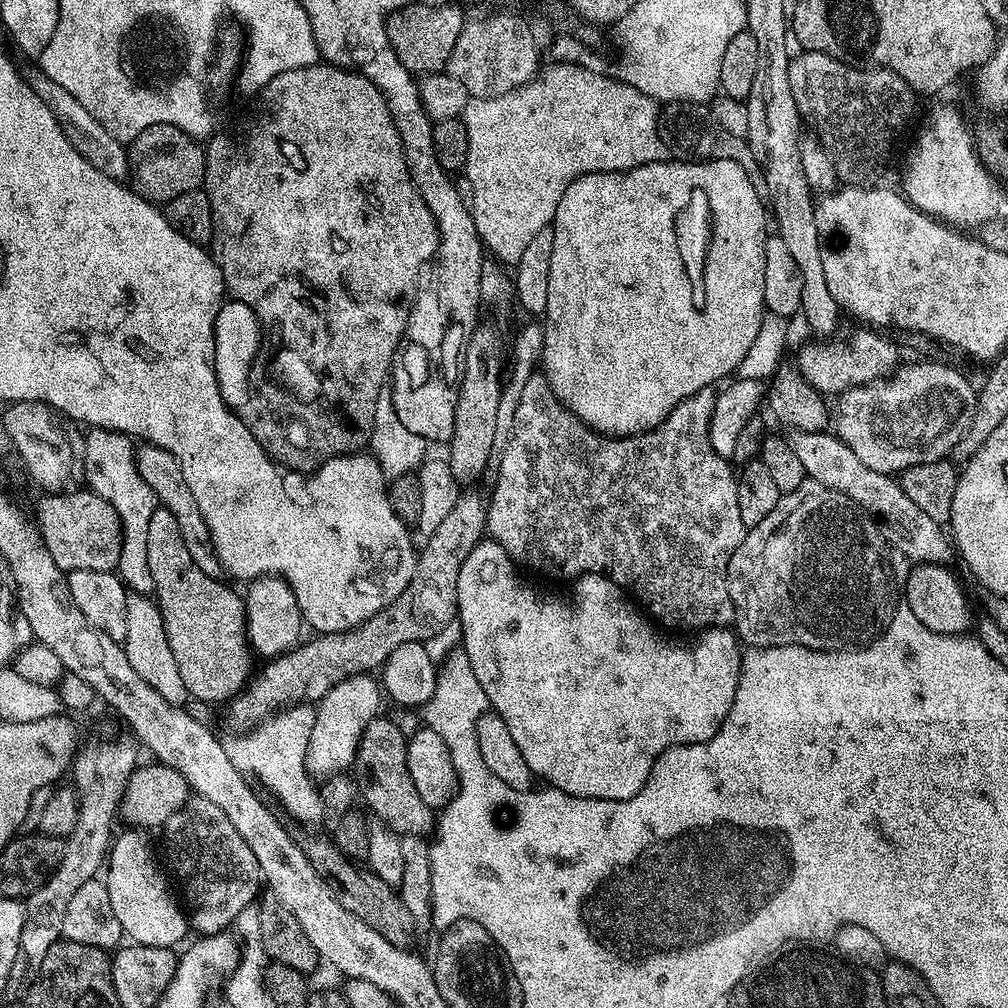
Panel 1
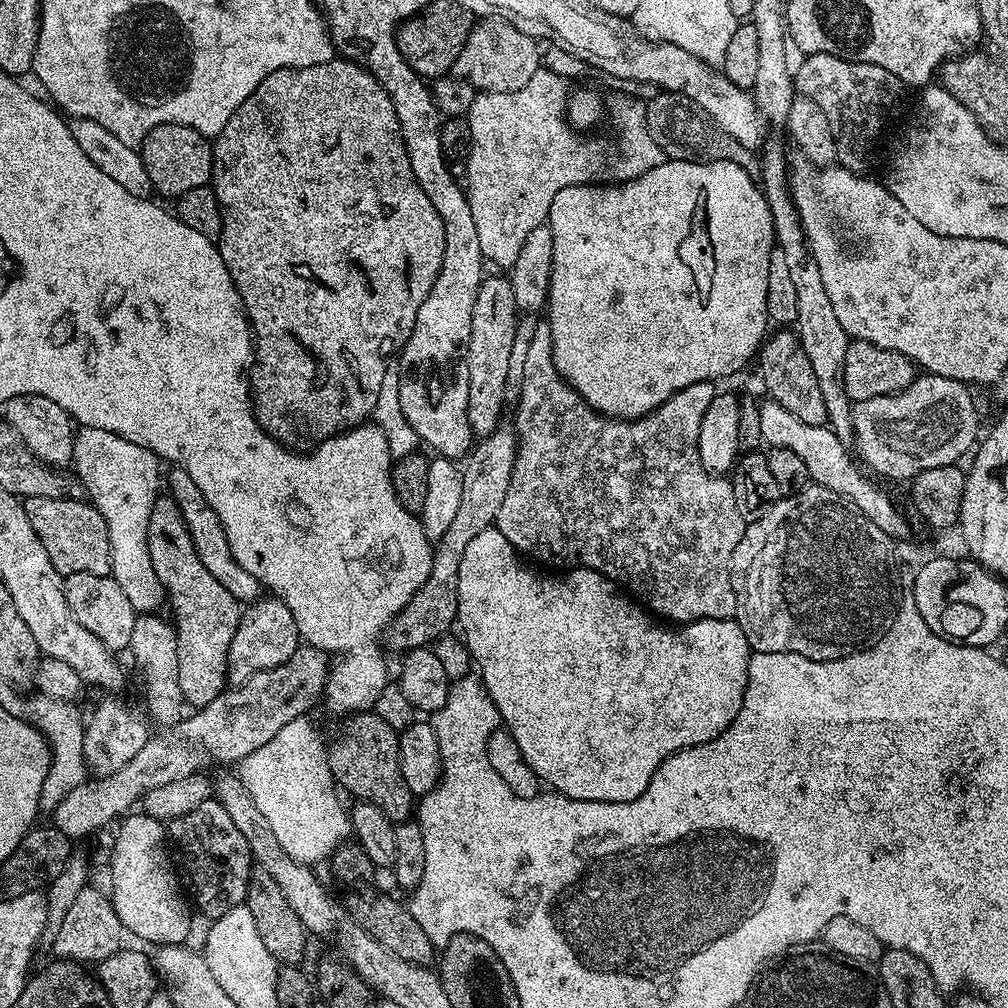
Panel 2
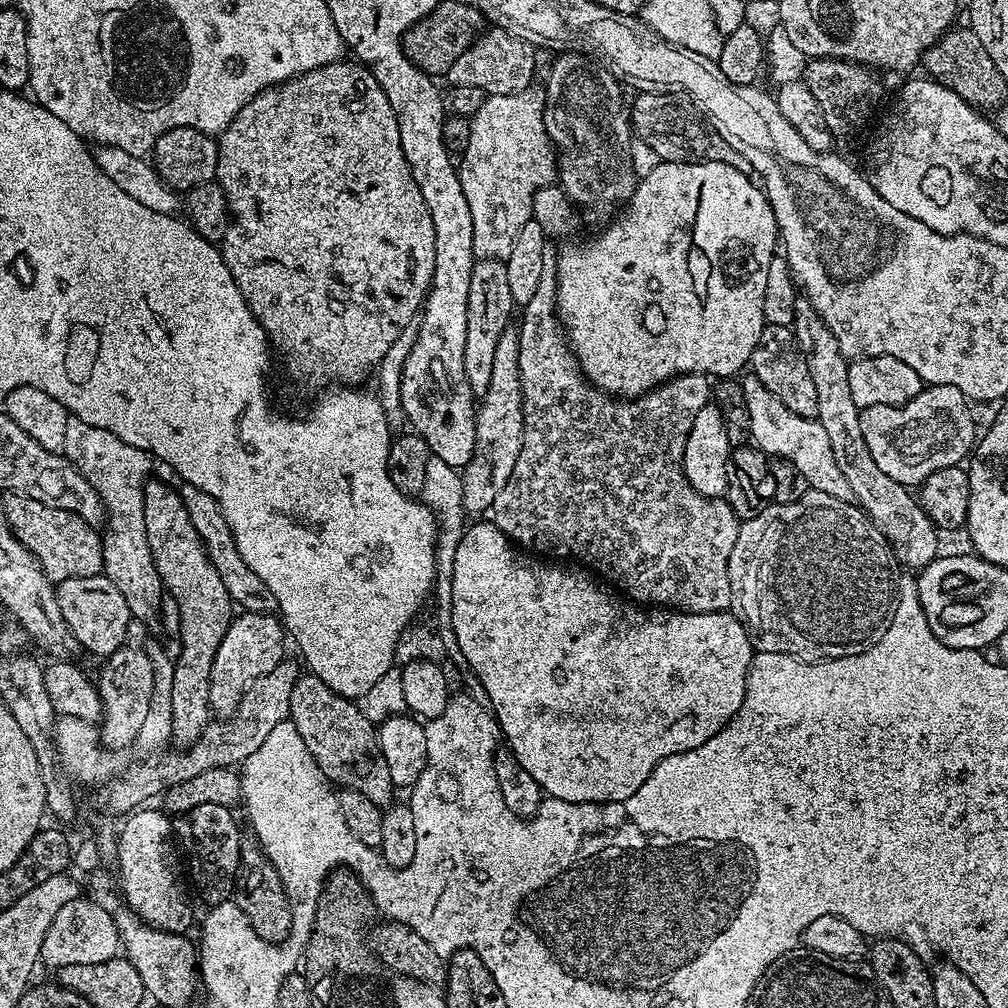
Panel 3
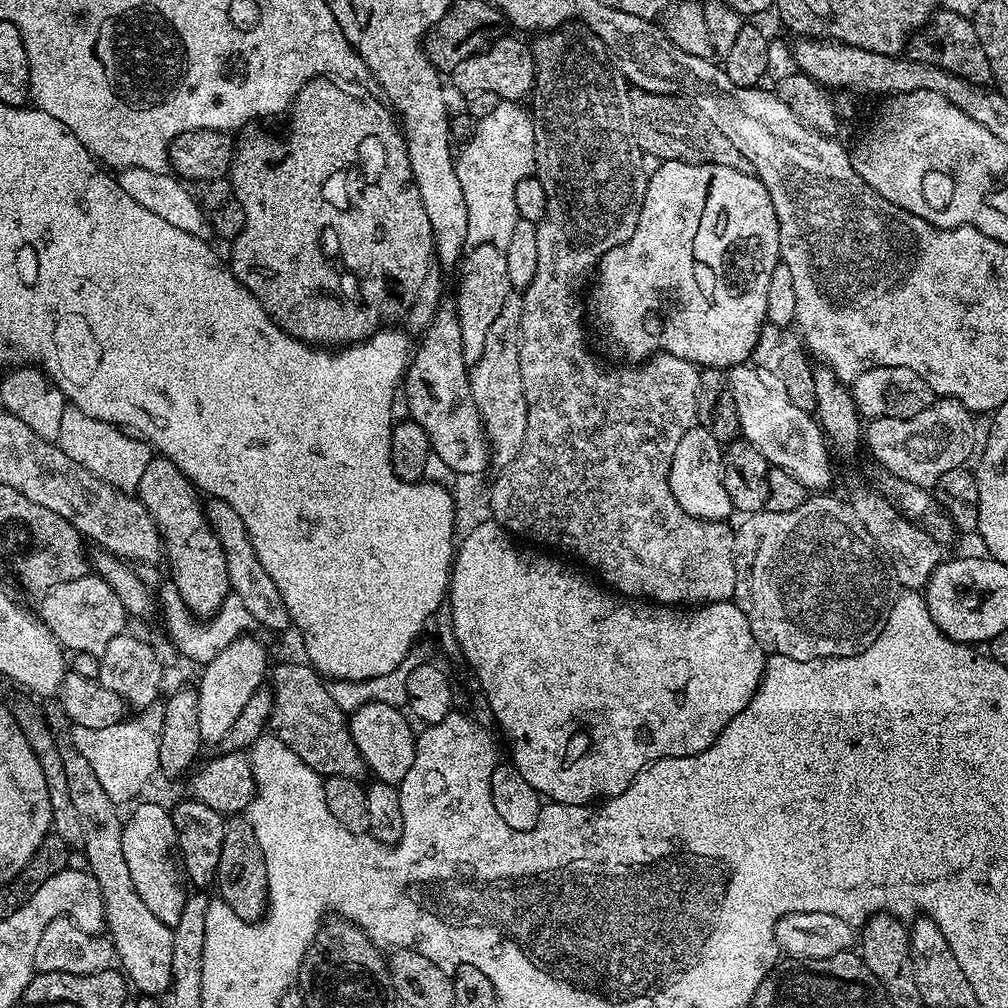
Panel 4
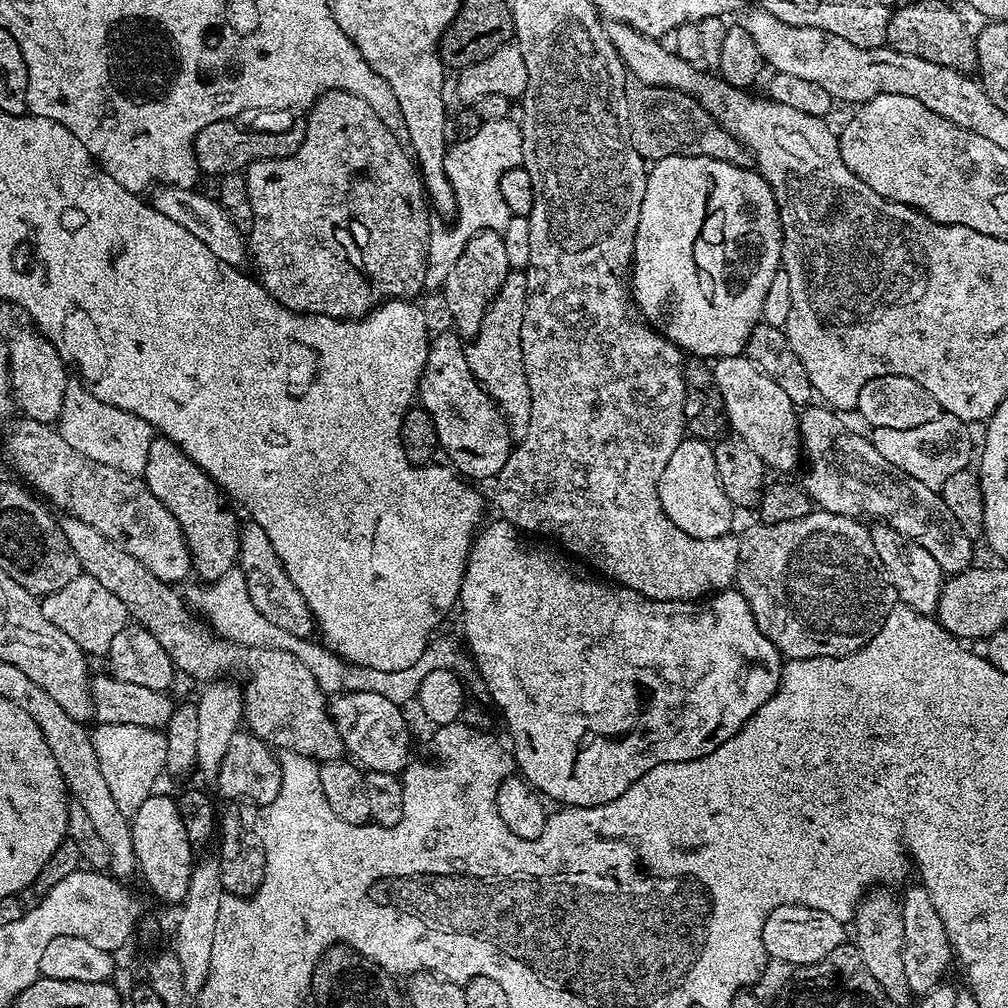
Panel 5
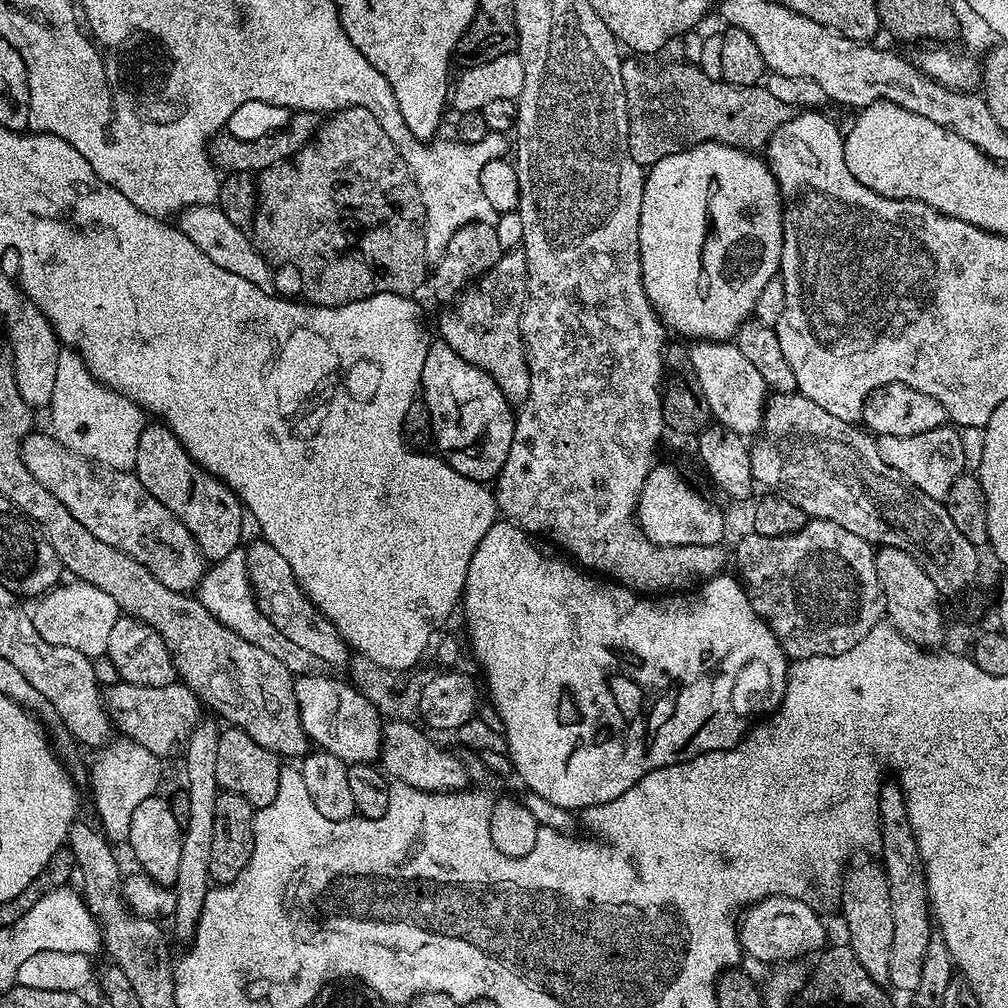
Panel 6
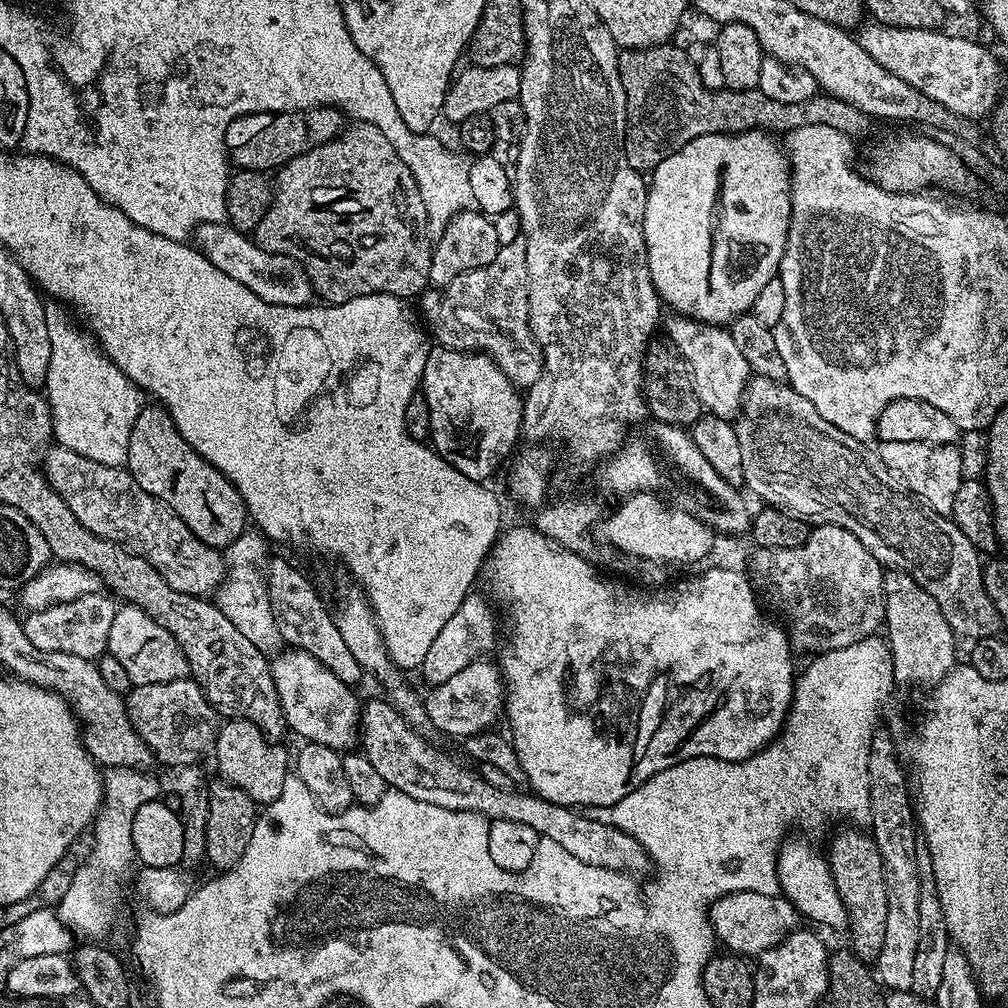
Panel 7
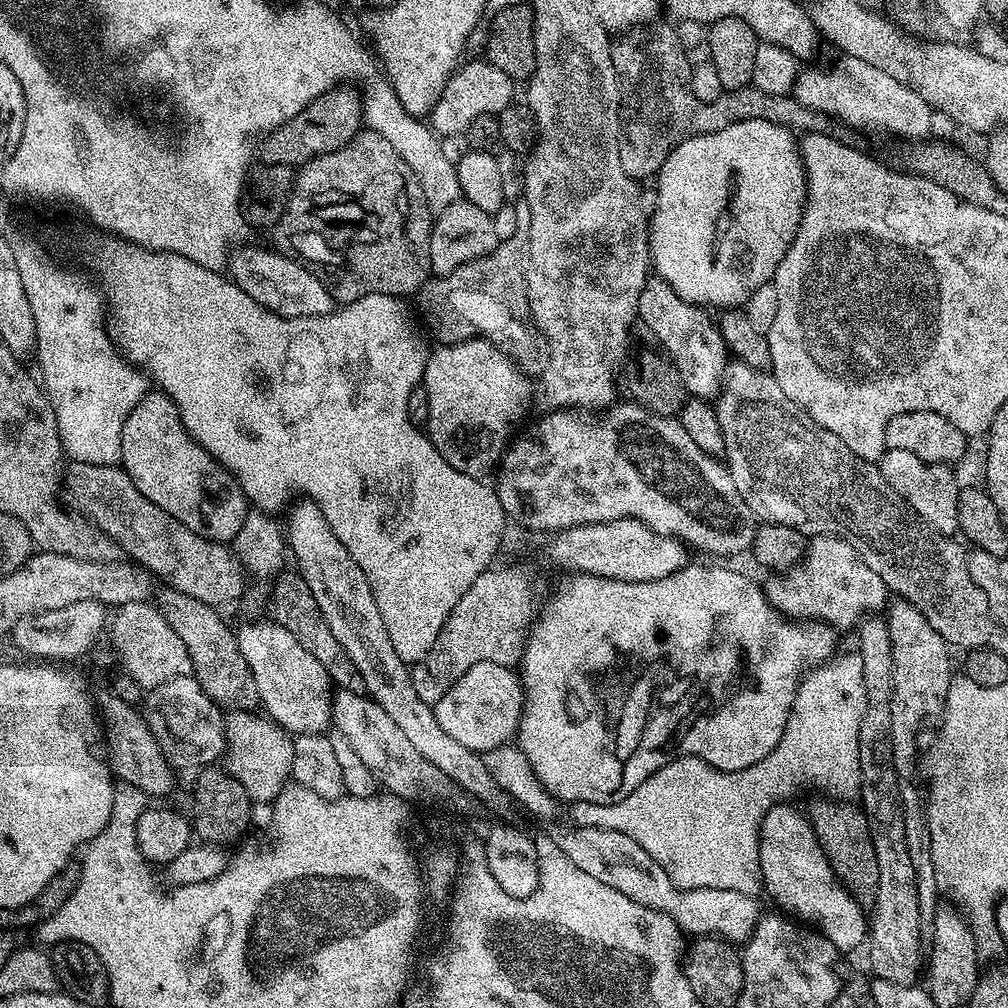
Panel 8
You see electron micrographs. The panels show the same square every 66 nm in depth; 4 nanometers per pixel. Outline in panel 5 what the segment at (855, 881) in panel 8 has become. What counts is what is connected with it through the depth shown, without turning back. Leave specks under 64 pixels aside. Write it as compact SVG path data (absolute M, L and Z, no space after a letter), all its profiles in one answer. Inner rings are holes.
M872 890L856 906L856 914L850 924L850 932L856 935L854 946L866 962L866 970L874 974L874 978L886 990L886 994L897 1006L904 1006L910 999L906 970L902 967L900 947L904 944L904 927L902 926L902 910L899 899L888 890Z

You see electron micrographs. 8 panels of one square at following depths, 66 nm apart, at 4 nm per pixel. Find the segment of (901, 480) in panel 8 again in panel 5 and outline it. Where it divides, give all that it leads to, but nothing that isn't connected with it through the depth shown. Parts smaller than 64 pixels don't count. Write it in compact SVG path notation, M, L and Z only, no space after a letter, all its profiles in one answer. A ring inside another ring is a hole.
M941 411L939 416L930 418L930 422L922 422L922 426L914 426L910 430L894 430L893 428L872 428L870 439L874 450L890 462L900 472L905 472L910 478L918 478L922 486L930 486L939 490L950 478L950 474L958 474L958 470L969 467L974 460L974 448L972 452L972 436L968 433L969 425L965 421L959 420L956 416L951 416L949 412Z

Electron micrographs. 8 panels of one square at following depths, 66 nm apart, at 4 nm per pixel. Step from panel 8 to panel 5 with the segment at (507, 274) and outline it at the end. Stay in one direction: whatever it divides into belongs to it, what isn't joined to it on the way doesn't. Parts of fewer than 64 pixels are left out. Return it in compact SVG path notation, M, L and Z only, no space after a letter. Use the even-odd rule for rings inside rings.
M520 270L509 271L506 282L502 282L498 294L490 302L482 318L482 326L478 334L471 337L470 343L464 350L464 357L474 378L496 403L501 416L506 418L509 433L516 438L524 436L526 426L530 426L530 386L524 369L520 341L520 327L526 310L527 297L527 275Z

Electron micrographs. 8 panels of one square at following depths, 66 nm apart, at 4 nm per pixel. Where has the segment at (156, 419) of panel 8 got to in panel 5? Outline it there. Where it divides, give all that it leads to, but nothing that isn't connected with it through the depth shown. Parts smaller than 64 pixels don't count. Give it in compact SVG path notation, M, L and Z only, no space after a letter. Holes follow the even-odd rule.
M153 438L150 442L150 450L146 454L146 466L142 473L142 483L178 522L188 547L188 554L192 559L191 571L195 575L196 573L200 575L204 582L222 578L222 574L226 574L226 570L230 570L237 563L236 549L240 541L240 532L238 527L236 528L236 516L227 508L229 505L216 484L198 465L190 462L176 444L163 438Z

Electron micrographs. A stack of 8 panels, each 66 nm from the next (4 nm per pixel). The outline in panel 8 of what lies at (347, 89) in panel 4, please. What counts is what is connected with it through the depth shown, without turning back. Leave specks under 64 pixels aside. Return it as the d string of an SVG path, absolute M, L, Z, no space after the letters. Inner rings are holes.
M362 130L346 146L306 162L295 173L288 205L274 229L274 235L276 235L274 248L275 251L281 252L283 256L289 256L291 260L298 260L304 267L309 268L320 279L322 286L326 286L326 290L330 290L333 301L339 302L341 305L349 304L370 294L386 294L387 296L408 298L411 292L412 295L419 293L420 287L426 283L432 272L430 234L432 233L433 219L434 213L428 207L426 194L422 194L422 186L418 182L414 170L410 170L410 166L406 166L406 162L402 162L402 154L398 154L398 150L394 150L394 146L390 146L390 142L386 142L386 138L382 138L376 132Z

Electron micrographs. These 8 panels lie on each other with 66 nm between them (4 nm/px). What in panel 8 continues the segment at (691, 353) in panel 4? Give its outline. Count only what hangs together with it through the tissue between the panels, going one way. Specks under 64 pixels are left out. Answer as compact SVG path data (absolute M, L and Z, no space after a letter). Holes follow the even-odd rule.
M747 120L734 122L734 126L725 126L723 130L714 130L710 134L698 134L686 142L682 142L662 162L660 171L654 177L656 183L656 209L650 212L650 264L655 275L665 280L678 295L688 304L698 304L705 309L727 310L740 308L758 290L758 286L769 283L775 277L778 266L791 246L792 239L800 229L800 219L804 213L804 201L808 199L808 178L804 175L804 163L800 157L800 146L793 129L783 128L781 124L765 120Z

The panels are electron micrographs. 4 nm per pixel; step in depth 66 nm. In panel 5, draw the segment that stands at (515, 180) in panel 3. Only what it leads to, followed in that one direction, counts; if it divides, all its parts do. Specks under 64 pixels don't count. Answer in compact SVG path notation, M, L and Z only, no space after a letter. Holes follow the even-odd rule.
M515 119L486 120L481 123L478 134L465 140L457 139L444 155L444 169L450 178L450 186L456 195L454 221L445 232L436 232L436 240L428 240L432 247L432 276L444 272L444 256L462 254L464 243L479 232L504 233L514 213L500 189L504 175L524 163L524 137Z

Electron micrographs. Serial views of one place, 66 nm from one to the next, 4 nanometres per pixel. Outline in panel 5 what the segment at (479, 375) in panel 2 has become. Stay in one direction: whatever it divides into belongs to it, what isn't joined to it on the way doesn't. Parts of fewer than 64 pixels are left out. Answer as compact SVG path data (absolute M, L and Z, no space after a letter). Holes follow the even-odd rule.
M479 232L464 243L462 254L458 254L458 262L454 270L447 275L442 295L448 312L452 315L451 327L461 337L471 338L478 334L482 326L482 318L490 306L490 302L498 294L502 282L506 282L510 269L506 262L506 242L499 232Z

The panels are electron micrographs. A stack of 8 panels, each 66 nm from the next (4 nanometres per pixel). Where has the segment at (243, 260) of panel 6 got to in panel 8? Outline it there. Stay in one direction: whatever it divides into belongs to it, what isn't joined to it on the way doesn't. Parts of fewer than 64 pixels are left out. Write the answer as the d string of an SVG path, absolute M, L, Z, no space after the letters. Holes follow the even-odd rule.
M240 246L229 255L226 265L230 279L235 282L254 302L266 306L266 310L280 316L302 318L303 316L325 316L334 310L330 290L322 286L317 276L298 260L291 260L281 252L268 248Z

